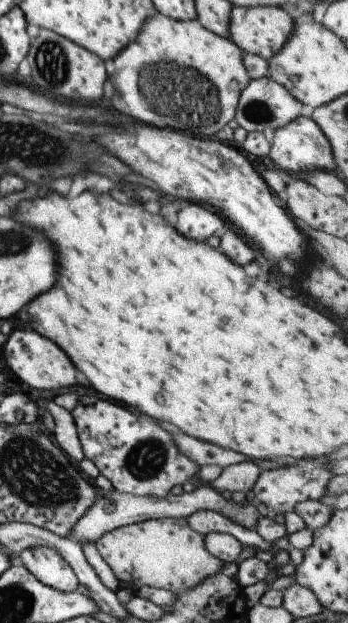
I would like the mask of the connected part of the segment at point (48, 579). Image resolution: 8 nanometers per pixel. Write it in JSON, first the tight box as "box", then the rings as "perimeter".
{"box":[16,547,76,593],"perimeter":[[[30,547],[16,555],[18,563],[40,583],[62,593],[76,591],[76,580],[68,563],[50,547]]]}

